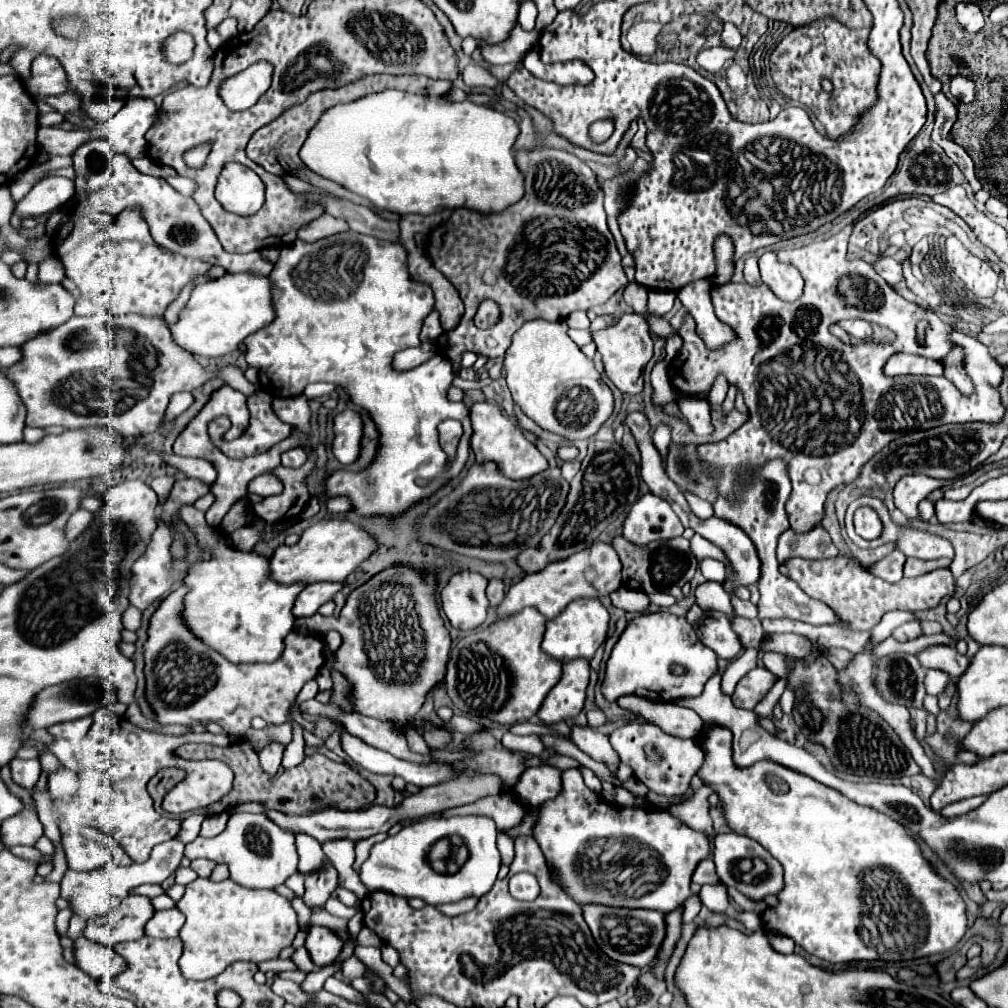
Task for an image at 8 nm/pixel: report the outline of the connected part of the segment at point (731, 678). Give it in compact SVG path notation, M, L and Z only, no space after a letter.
M747 650L747 652L743 652L741 656L737 656L735 660L731 660L731 662L727 664L725 672L723 672L723 682L721 682L723 690L725 690L727 694L731 694L733 688L735 688L735 684L739 682L739 678L741 678L743 674L747 674L749 670L753 670L755 666L757 666L757 650Z

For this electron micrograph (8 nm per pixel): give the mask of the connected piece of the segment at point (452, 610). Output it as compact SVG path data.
M459 572L441 590L443 612L453 628L469 632L479 628L487 618L487 588L489 580L479 572Z

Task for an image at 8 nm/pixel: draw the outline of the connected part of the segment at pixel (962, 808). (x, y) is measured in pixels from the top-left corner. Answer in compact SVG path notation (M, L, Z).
M979 796L979 798L969 798L969 800L963 800L963 802L959 800L959 802L955 802L955 804L945 806L945 808L941 810L941 814L945 814L945 816L959 816L959 814L963 814L963 812L969 812L969 810L977 808L983 800L985 800L983 796Z

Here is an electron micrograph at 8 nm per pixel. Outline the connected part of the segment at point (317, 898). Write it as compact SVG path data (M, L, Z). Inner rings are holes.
M327 862L323 868L305 876L303 900L309 908L323 906L335 888L337 888L337 870L331 862Z

